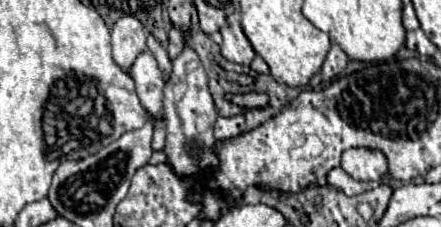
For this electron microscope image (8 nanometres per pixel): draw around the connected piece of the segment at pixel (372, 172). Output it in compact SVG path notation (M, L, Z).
M351 148L343 152L341 168L355 180L379 180L387 172L387 158L381 150Z

